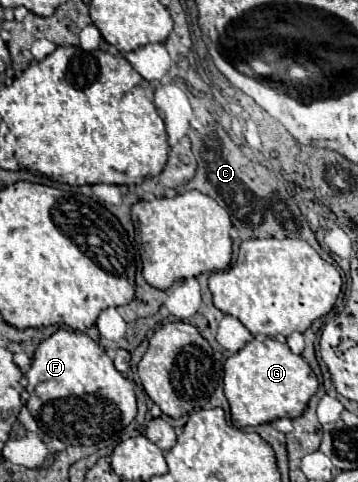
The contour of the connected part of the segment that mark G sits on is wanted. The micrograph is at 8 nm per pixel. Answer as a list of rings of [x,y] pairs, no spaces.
[[[275,337],[253,339],[241,351],[227,357],[223,371],[231,421],[239,429],[271,423],[281,417],[295,419],[303,413],[309,399],[319,389],[319,379],[307,361],[301,355],[295,355],[287,343],[281,343]]]

